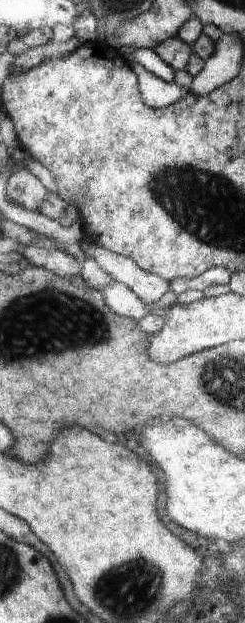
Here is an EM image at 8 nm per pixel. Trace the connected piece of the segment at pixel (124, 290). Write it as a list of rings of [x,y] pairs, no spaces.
[[[111,281],[101,290],[108,307],[118,315],[140,321],[147,313],[159,314],[162,317],[168,311],[161,307],[159,310],[153,305],[146,305],[128,286],[119,281]]]

